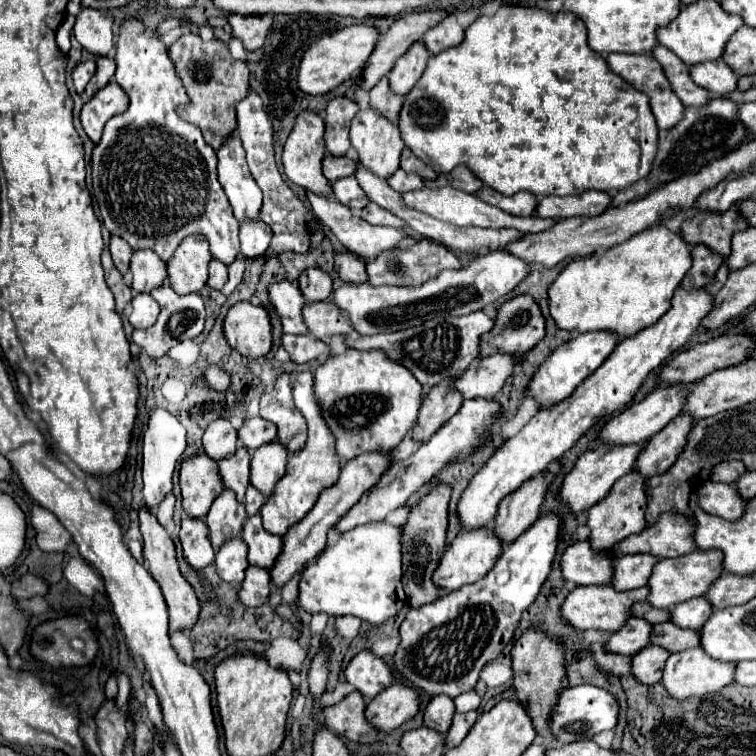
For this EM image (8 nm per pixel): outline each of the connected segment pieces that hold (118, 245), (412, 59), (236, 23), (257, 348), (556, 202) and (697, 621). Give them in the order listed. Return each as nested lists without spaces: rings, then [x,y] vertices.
[[[113,236],[111,244],[109,244],[109,250],[111,250],[111,256],[113,256],[113,262],[115,262],[117,270],[125,276],[129,272],[129,262],[131,262],[131,256],[133,256],[131,246],[123,238]]]
[[[415,42],[405,56],[401,56],[395,64],[395,68],[389,72],[389,84],[395,94],[409,94],[409,90],[415,86],[415,82],[421,78],[421,74],[427,68],[429,50],[423,42]]]
[[[231,14],[229,24],[233,28],[233,36],[239,38],[245,46],[245,50],[257,50],[263,46],[273,18],[271,16],[241,16],[241,14]]]
[[[237,302],[225,316],[225,338],[241,356],[259,358],[269,354],[273,346],[271,314],[259,304]]]
[[[587,190],[579,196],[545,196],[537,206],[537,216],[563,220],[571,216],[595,216],[607,210],[611,194],[599,190]]]
[[[699,596],[677,604],[671,610],[671,622],[681,628],[699,630],[709,620],[709,614],[713,614],[713,606],[709,606],[709,600],[705,596]]]

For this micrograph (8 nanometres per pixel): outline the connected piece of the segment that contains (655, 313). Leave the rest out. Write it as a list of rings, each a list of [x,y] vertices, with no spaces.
[[[657,224],[633,238],[609,248],[599,256],[585,256],[569,262],[563,272],[549,286],[549,312],[561,330],[577,330],[577,332],[593,332],[593,330],[609,330],[619,336],[619,340],[633,336],[649,326],[653,326],[669,308],[675,288],[681,284],[681,278],[691,268],[691,250],[681,240],[679,234],[671,232],[667,226]]]

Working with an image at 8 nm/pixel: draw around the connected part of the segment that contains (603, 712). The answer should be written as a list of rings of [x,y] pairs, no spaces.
[[[583,684],[583,686],[563,690],[563,694],[559,696],[559,704],[551,714],[551,732],[557,736],[559,744],[591,740],[595,734],[603,730],[615,730],[617,716],[619,716],[619,704],[611,692],[597,686]]]

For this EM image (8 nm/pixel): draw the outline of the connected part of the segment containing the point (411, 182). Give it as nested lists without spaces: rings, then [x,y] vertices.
[[[397,170],[393,174],[393,178],[389,178],[389,186],[393,190],[397,190],[399,194],[405,194],[405,192],[411,192],[411,190],[421,190],[425,186],[425,182],[417,174],[407,174],[403,170]]]

